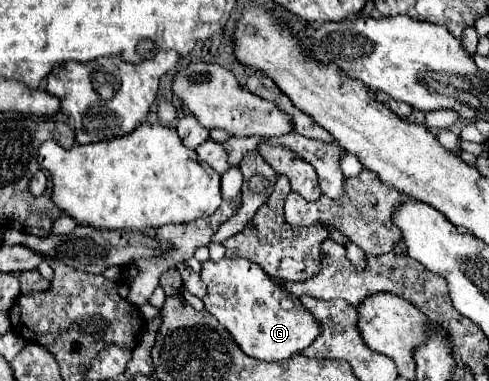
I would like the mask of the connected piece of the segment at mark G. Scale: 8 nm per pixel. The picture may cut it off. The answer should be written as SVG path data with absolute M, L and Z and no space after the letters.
M220 259L218 263L206 261L202 263L202 281L208 287L208 295L202 299L204 309L212 313L222 327L230 331L238 347L260 361L288 361L292 355L302 353L318 335L320 335L320 323L304 309L300 299L292 293L288 293L284 287L280 287L276 281L264 275L264 271L258 265L252 265L244 259Z

